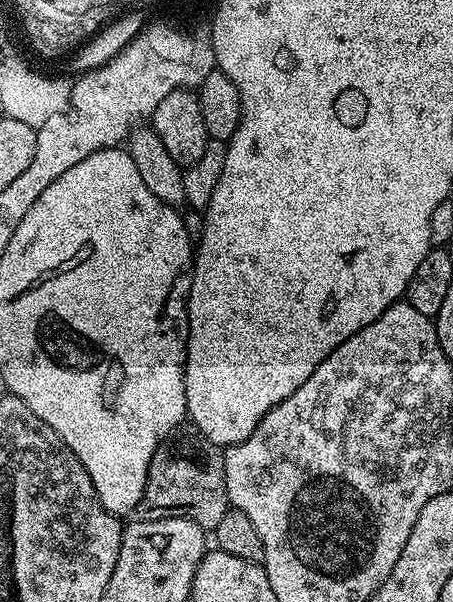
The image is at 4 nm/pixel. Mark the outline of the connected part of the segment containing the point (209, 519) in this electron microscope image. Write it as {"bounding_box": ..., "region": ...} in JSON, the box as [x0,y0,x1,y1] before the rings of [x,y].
{"bounding_box":[139,434,231,529],"region":[[[178,434],[155,449],[139,511],[147,519],[186,519],[212,529],[231,510],[225,480],[225,457],[222,448],[207,441],[204,435],[192,434]]]}

